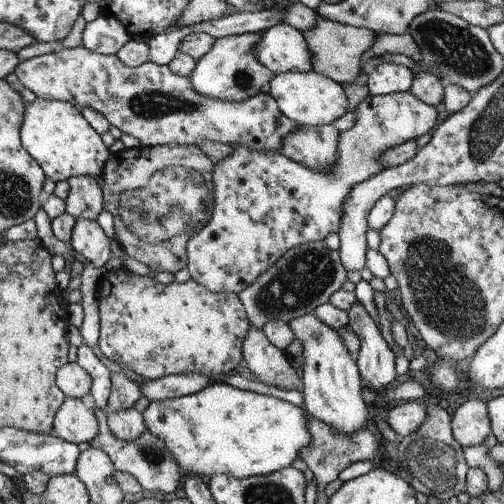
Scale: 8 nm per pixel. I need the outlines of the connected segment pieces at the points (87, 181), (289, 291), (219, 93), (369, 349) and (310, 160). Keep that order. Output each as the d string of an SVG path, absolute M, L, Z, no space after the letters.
M76 176L66 180L69 185L64 212L76 218L96 220L103 212L102 190L92 176Z
M323 240L305 242L283 252L275 264L241 290L237 298L245 316L247 314L249 325L260 328L268 320L280 320L288 324L289 320L313 312L317 306L328 302L331 294L346 281L346 273L337 250L328 250Z
M259 33L235 34L215 39L207 54L195 61L188 76L196 92L208 98L243 102L264 90L274 73L261 66L253 56L253 44L259 40Z
M358 300L346 311L349 328L359 340L359 351L354 361L367 390L381 392L396 376L394 356L383 342L378 328Z
M333 125L299 127L281 142L279 153L309 170L329 172L337 158L337 139Z

